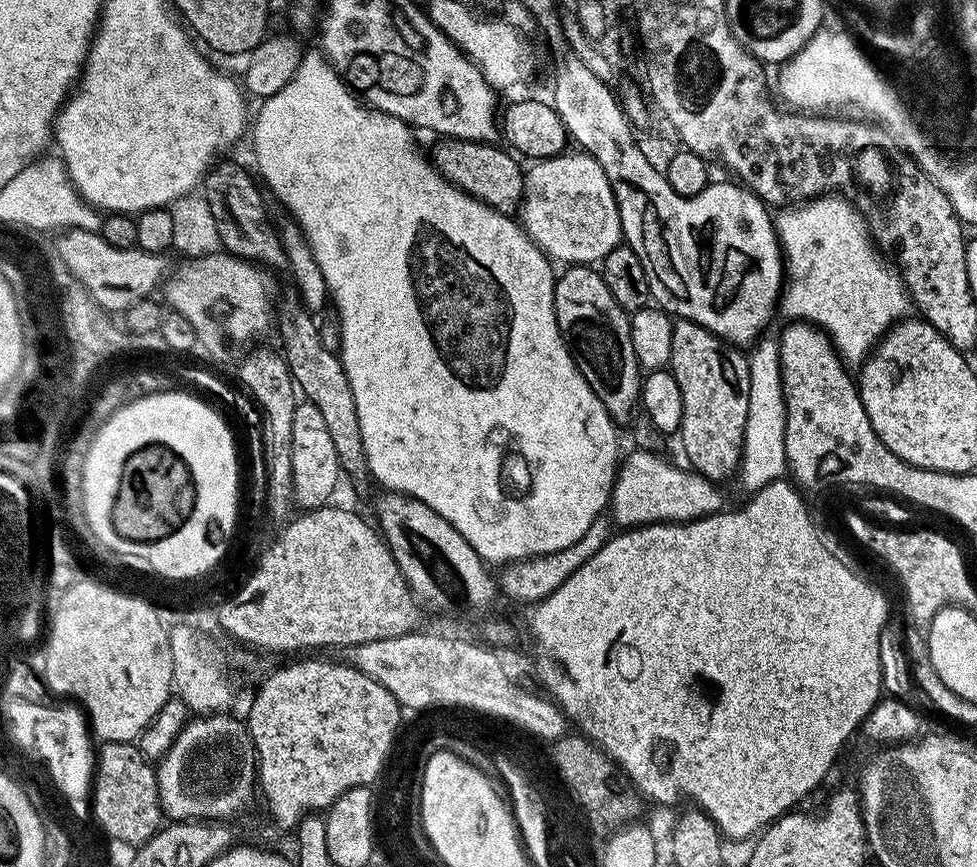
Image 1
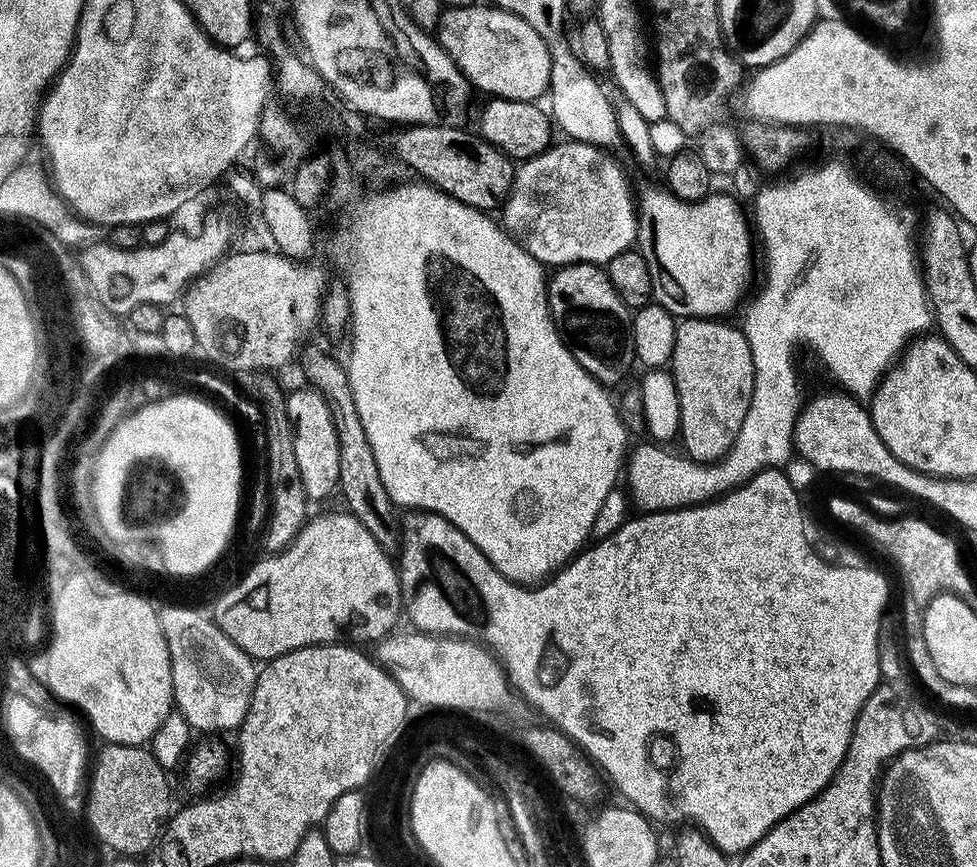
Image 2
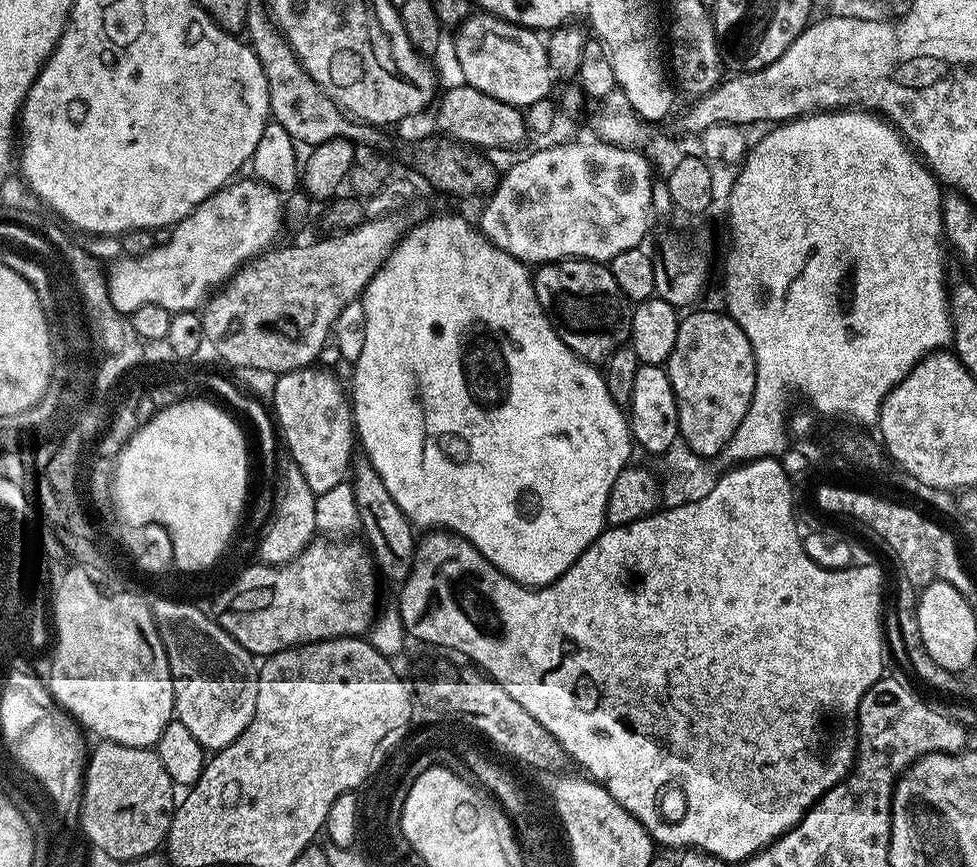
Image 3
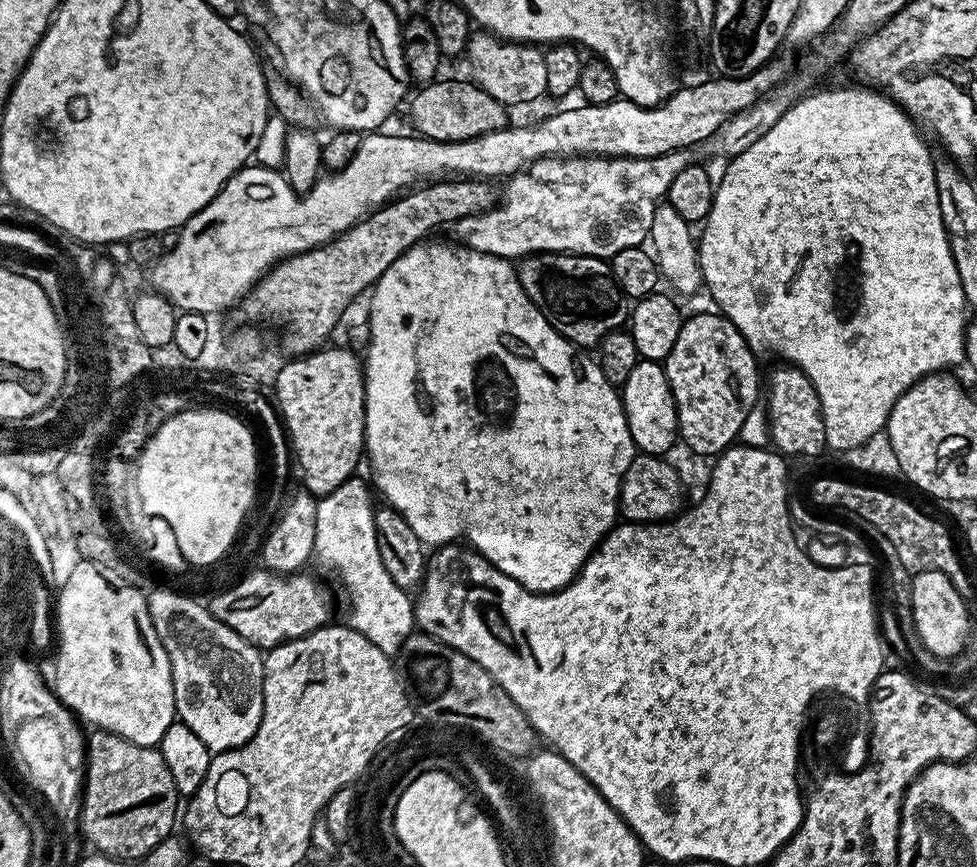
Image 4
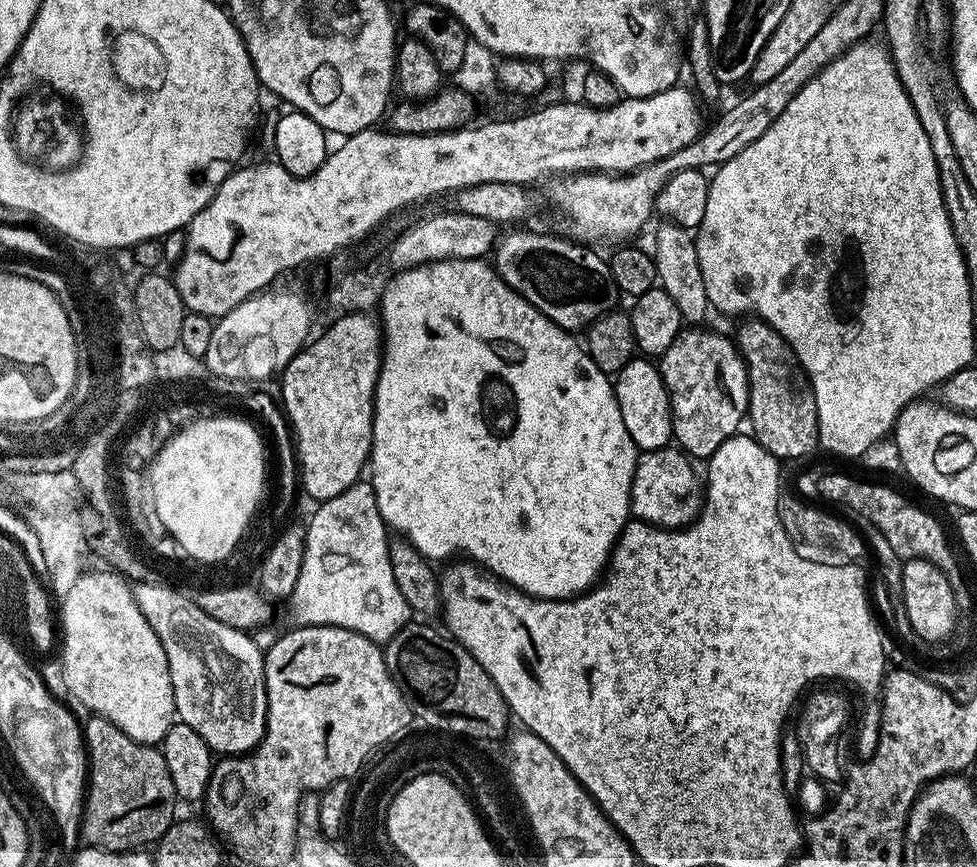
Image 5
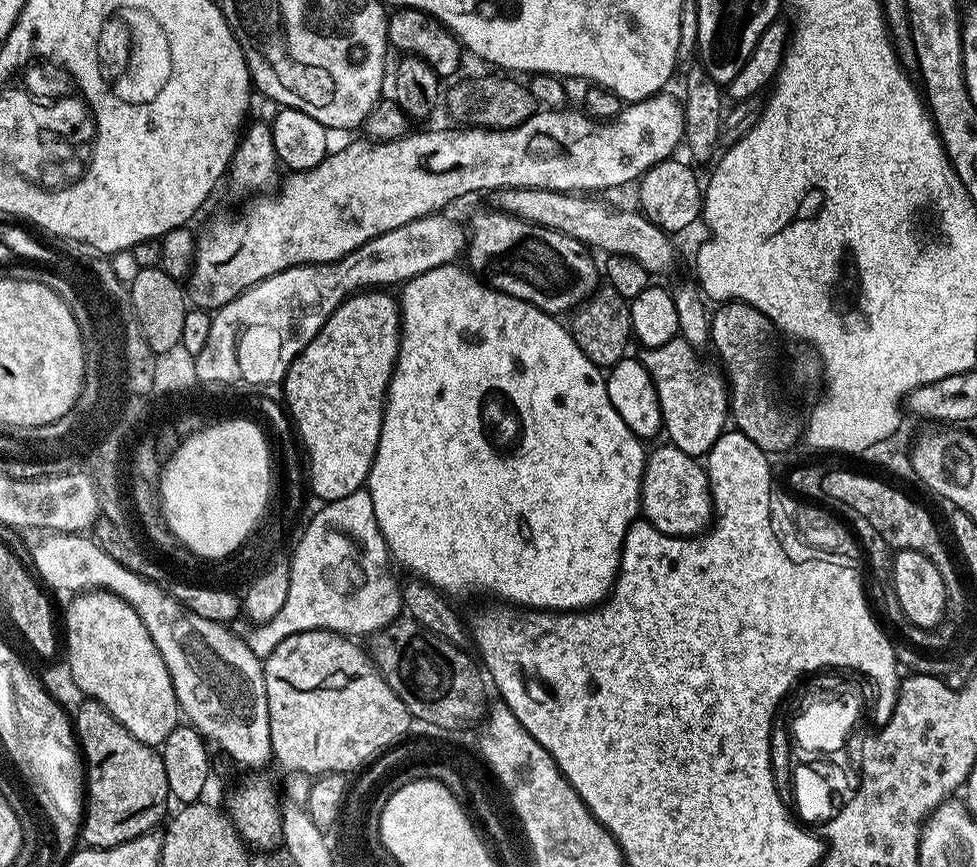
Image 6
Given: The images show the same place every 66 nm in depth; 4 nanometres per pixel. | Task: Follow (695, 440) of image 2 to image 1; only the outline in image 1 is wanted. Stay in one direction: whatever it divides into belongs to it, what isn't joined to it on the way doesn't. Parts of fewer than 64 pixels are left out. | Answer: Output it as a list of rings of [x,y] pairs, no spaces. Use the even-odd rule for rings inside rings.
[[[677,319],[672,325],[672,362],[670,371],[682,390],[682,422],[678,439],[684,447],[684,456],[695,471],[717,482],[724,482],[728,475],[740,466],[744,449],[744,431],[750,406],[750,370],[748,356],[721,336],[715,336],[702,325],[689,320]]]

